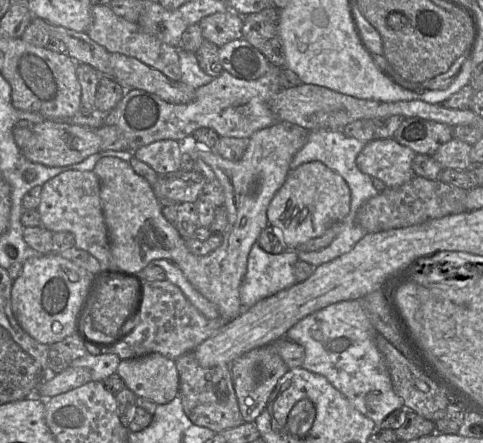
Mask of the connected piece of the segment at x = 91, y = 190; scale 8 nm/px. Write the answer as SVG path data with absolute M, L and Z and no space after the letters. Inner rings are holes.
M67 170L48 180L42 186L37 211L42 227L53 233L72 233L75 247L95 257L101 269L112 267L108 233L100 201L100 184L93 170Z

